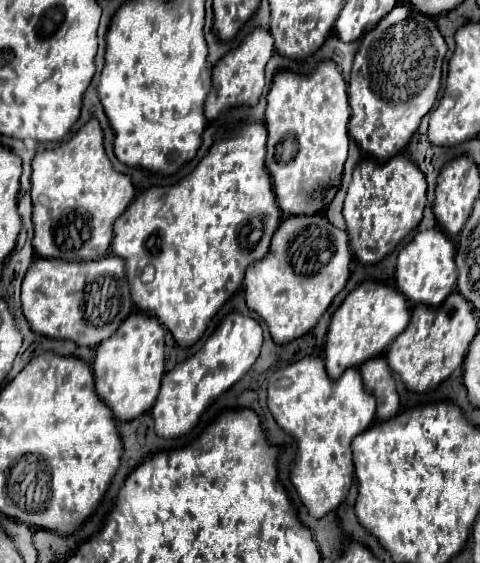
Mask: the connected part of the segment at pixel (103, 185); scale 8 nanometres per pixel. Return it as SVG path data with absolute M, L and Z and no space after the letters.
M89 120L79 132L75 132L69 140L65 140L57 148L49 148L37 152L33 158L33 176L31 176L31 198L33 198L33 248L43 258L59 258L59 260L97 260L103 258L113 240L113 222L125 212L129 202L135 198L135 186L131 176L119 174L103 148L103 132L97 120Z

